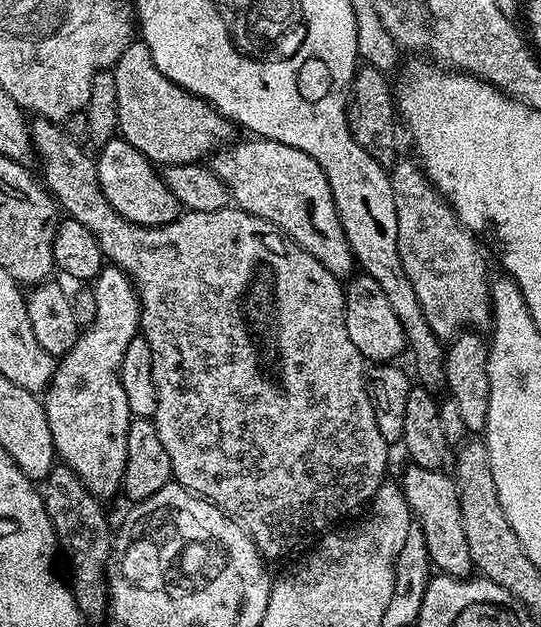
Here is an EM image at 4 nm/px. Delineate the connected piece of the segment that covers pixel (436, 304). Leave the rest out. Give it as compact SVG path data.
M398 160L391 167L393 195L395 196L395 216L399 216L399 260L407 280L415 287L419 296L419 308L431 324L431 332L442 340L452 340L465 331L481 332L490 325L493 316L493 301L489 295L491 273L485 263L486 251L482 243L457 218L457 213L449 207L445 197L429 182L429 177L416 161Z

